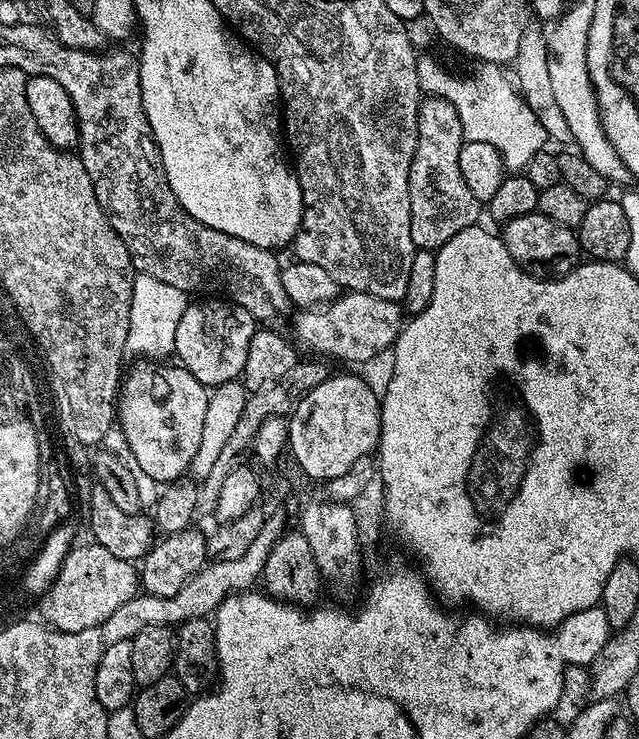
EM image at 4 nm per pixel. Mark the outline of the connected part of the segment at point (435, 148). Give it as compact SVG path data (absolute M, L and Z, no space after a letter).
M428 96L421 99L418 110L418 134L414 158L410 162L410 238L418 250L435 250L441 248L454 234L473 227L482 216L482 201L470 194L466 178L462 178L462 168L458 166L458 154L466 143L462 122L458 122L458 110L441 96Z

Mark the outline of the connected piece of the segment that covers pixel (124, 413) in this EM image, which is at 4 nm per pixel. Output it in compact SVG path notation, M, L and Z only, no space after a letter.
M140 358L135 361L136 365L127 369L126 375L123 377L120 392L118 395L118 427L126 434L126 442L130 446L130 454L134 454L134 458L138 458L138 466L142 466L142 470L146 470L146 474L163 478L163 476L172 476L168 478L180 478L191 469L194 453L198 450L198 442L202 442L202 421L206 418L206 406L208 405L209 389L204 387L202 382L198 382L187 369L183 366L177 366L172 362L157 362L152 358Z

